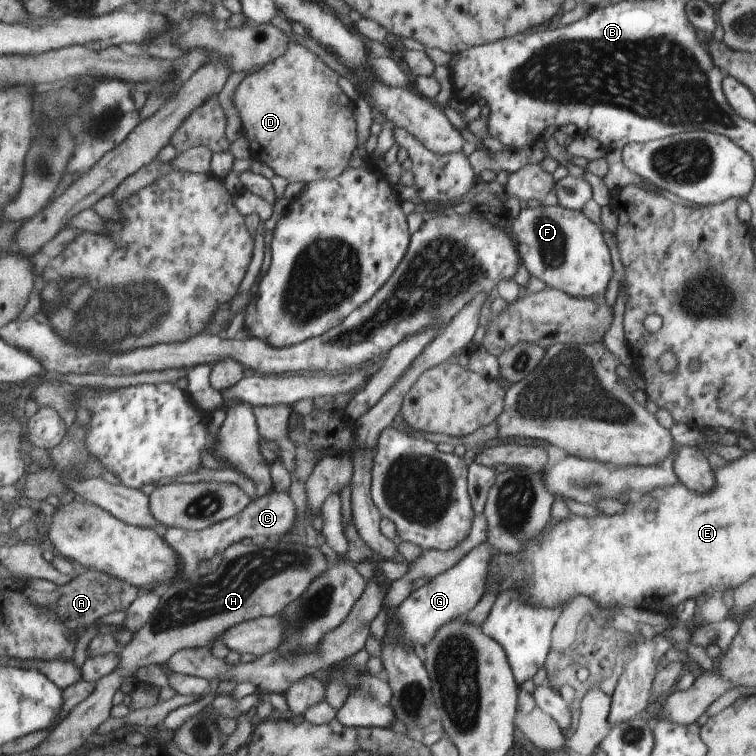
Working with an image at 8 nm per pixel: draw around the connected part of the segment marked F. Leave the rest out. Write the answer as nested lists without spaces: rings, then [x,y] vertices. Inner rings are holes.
[[[528,203],[512,222],[517,254],[529,276],[541,280],[547,288],[557,288],[572,297],[597,298],[613,276],[611,256],[601,230],[581,211],[563,208],[558,203],[543,206]]]

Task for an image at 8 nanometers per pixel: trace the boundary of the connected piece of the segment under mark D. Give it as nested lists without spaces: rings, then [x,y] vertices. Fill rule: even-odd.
[[[290,42],[282,57],[248,73],[236,87],[233,104],[239,113],[242,133],[254,150],[252,158],[265,162],[275,175],[288,183],[337,178],[357,144],[353,110],[337,78],[337,72],[317,56],[313,58],[303,52],[297,42]],[[317,108],[321,108],[317,120],[327,122],[327,140],[325,134],[319,134],[319,128],[325,132],[325,124],[315,124]]]

